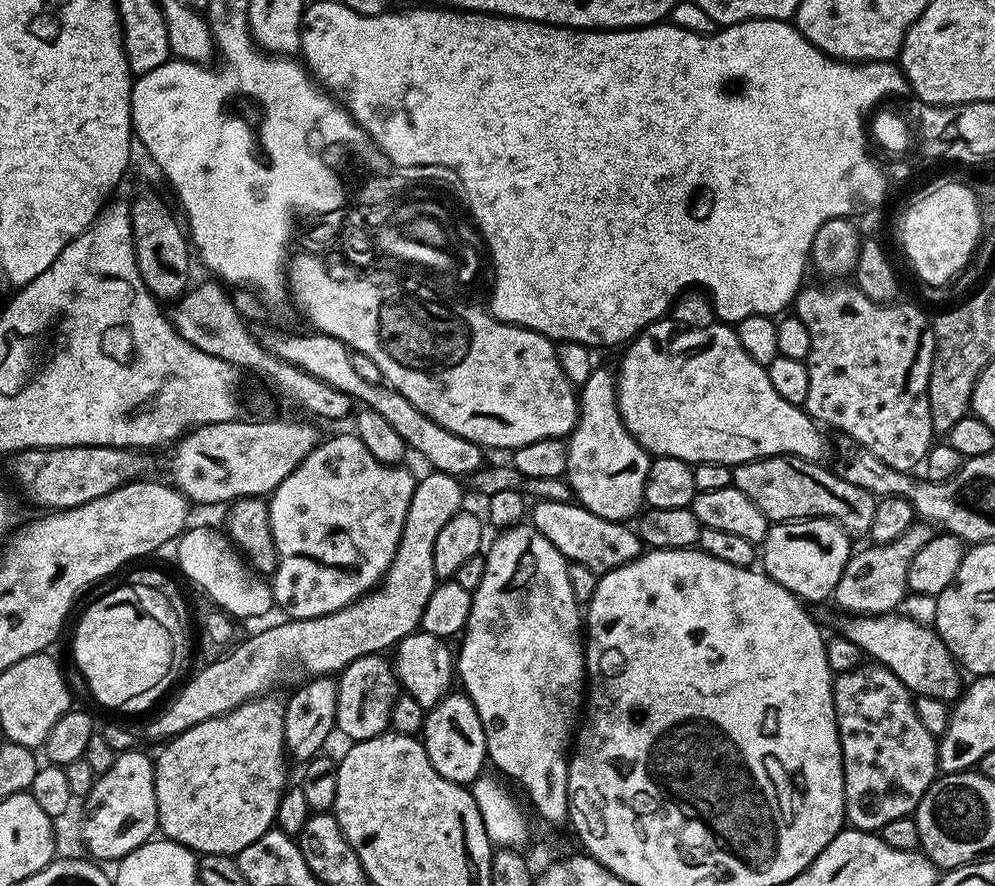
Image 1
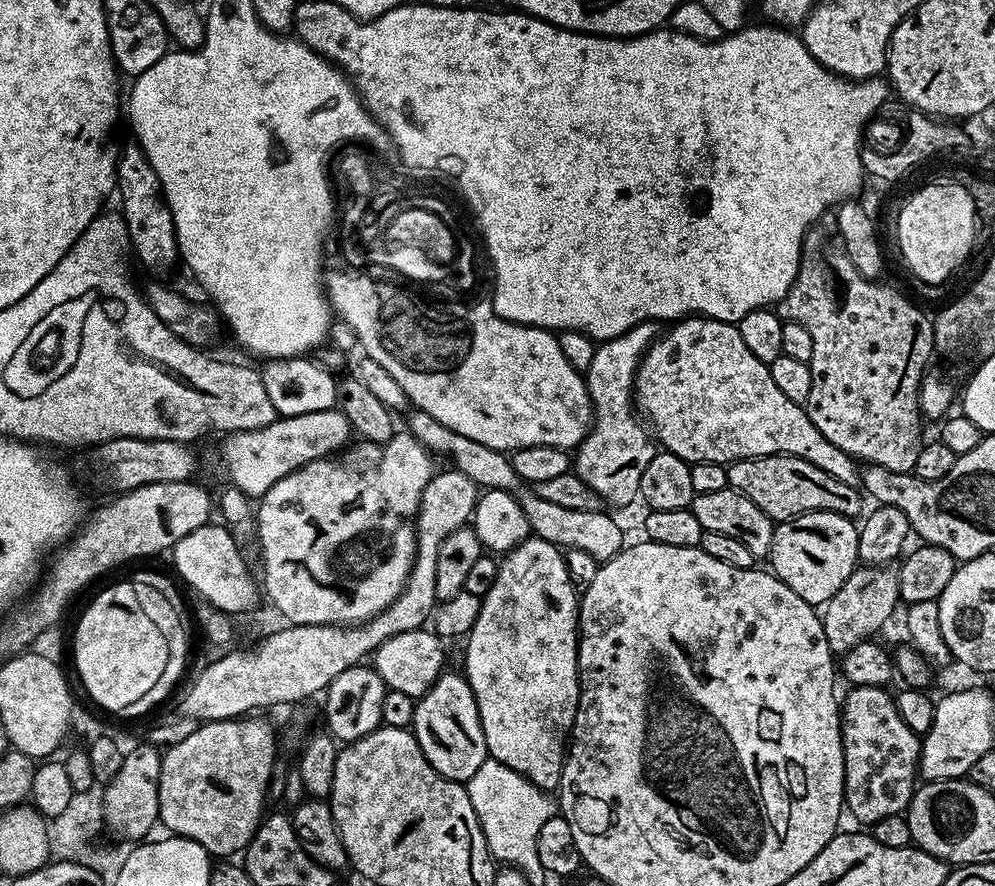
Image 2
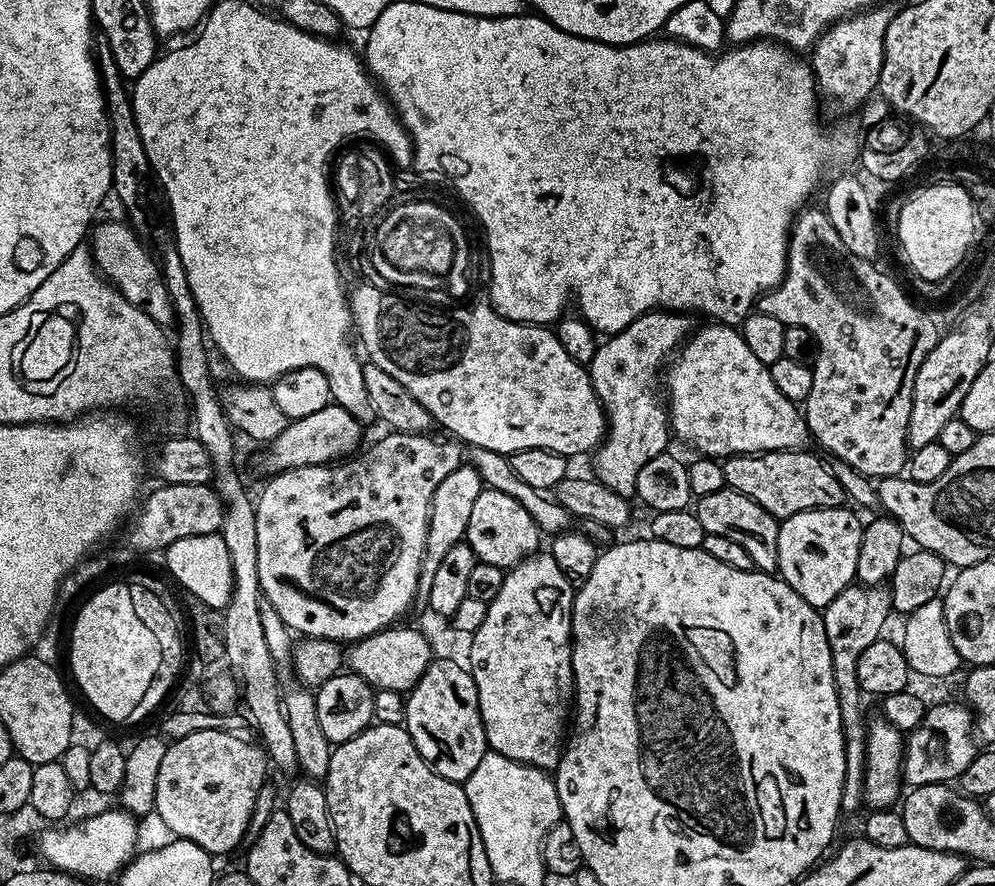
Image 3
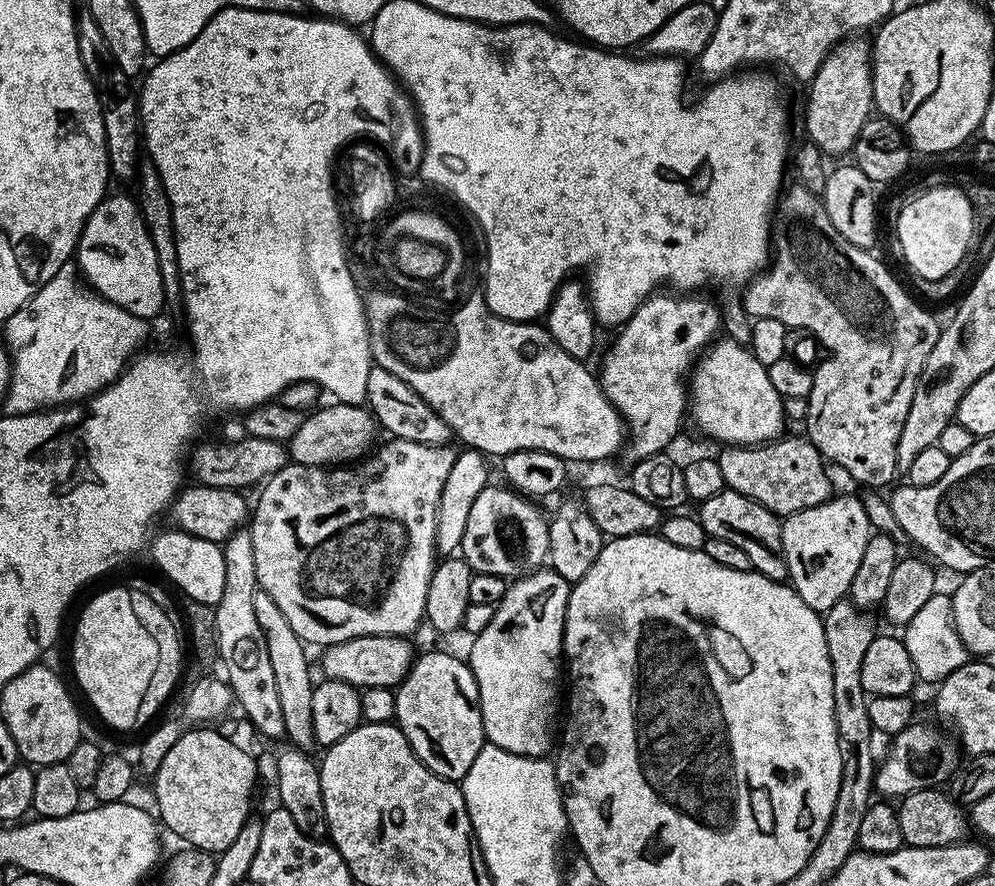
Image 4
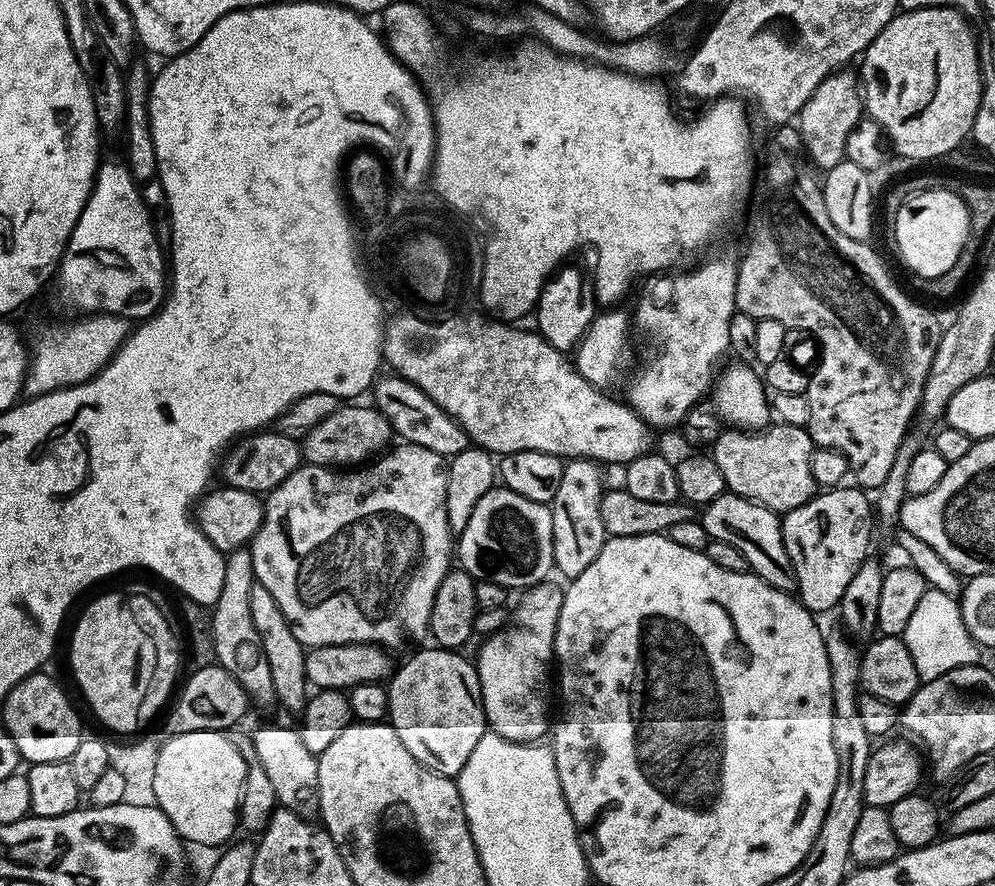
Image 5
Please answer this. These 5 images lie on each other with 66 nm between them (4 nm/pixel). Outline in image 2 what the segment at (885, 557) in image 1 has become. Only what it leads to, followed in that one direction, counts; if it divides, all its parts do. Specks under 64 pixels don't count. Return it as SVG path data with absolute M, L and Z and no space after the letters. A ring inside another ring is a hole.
M858 566L842 582L842 590L834 594L822 608L822 619L830 650L842 654L858 642L875 637L876 631L896 612L901 603L898 594L898 571L892 566Z

